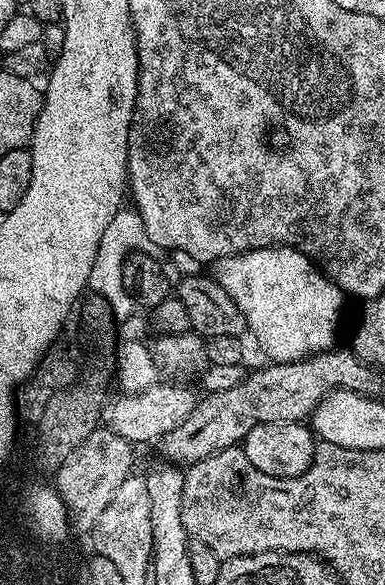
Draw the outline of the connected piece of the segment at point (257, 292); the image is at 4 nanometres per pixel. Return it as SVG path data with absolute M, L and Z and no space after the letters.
M273 246L267 249L248 250L230 258L219 258L215 263L215 281L231 296L237 310L243 312L248 333L261 345L266 359L273 362L297 362L313 354L334 349L337 338L337 321L347 303L346 295L330 278L325 277L318 263L308 258L296 246Z

